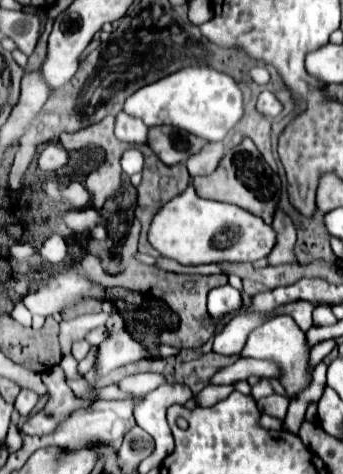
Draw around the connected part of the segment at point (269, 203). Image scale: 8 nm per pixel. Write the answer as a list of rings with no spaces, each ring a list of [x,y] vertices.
[[[243,138],[241,144],[237,144],[225,152],[225,156],[221,158],[215,172],[211,172],[209,176],[195,176],[193,186],[195,186],[197,196],[201,196],[201,198],[209,198],[209,200],[217,200],[217,202],[231,202],[235,206],[249,210],[251,214],[261,216],[267,224],[271,224],[273,212],[279,204],[281,180],[269,168],[269,164],[263,160],[263,156],[257,150],[257,146],[253,144],[253,140]]]

